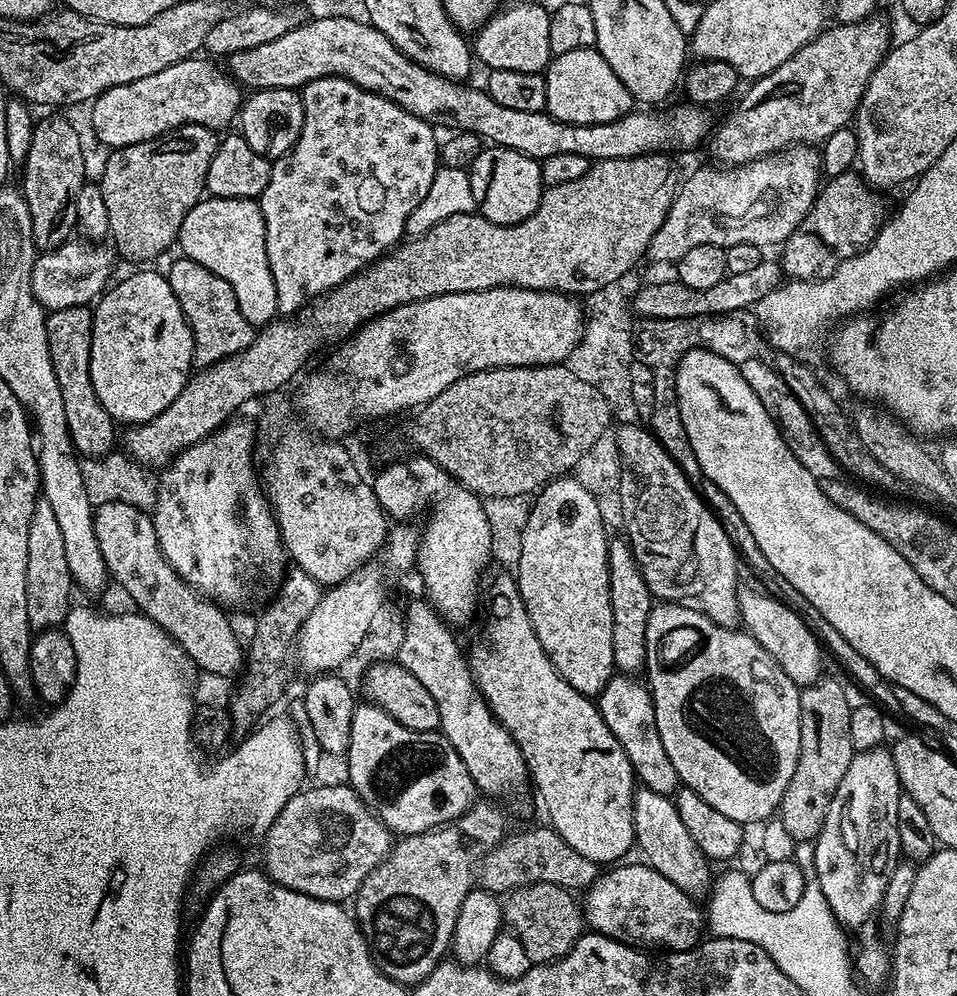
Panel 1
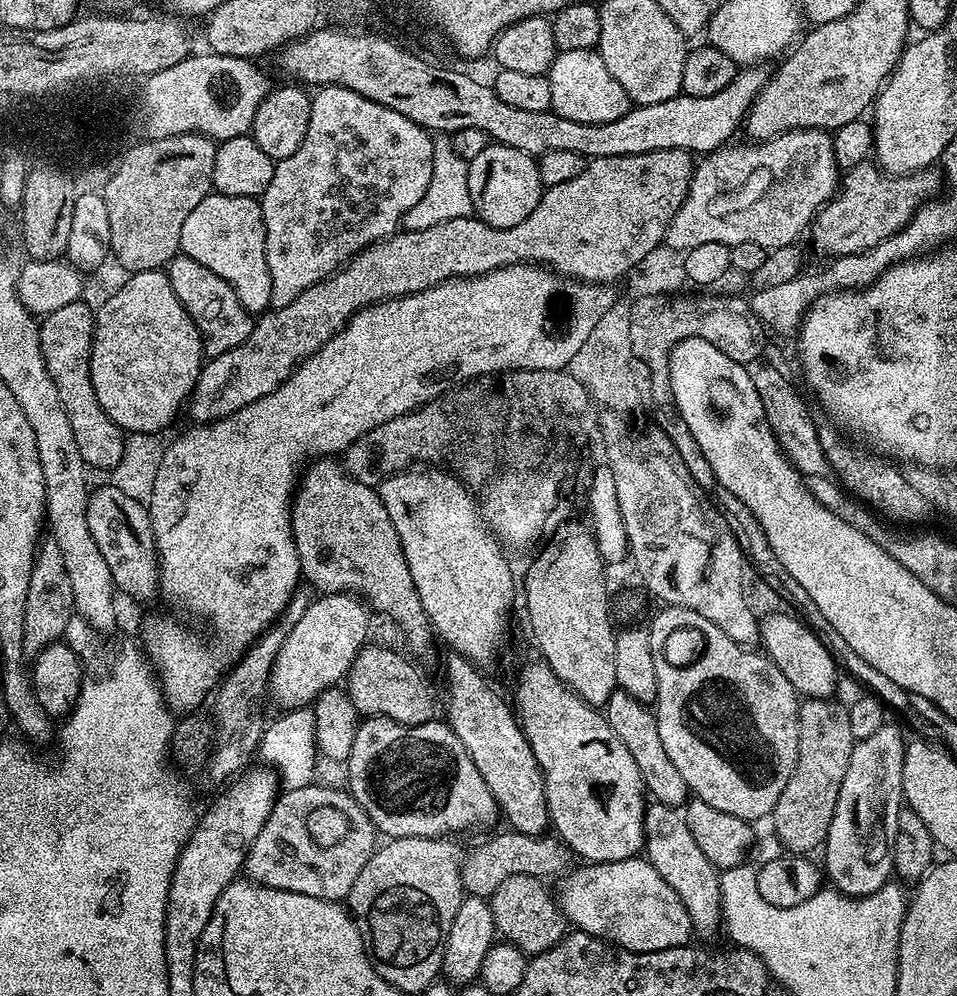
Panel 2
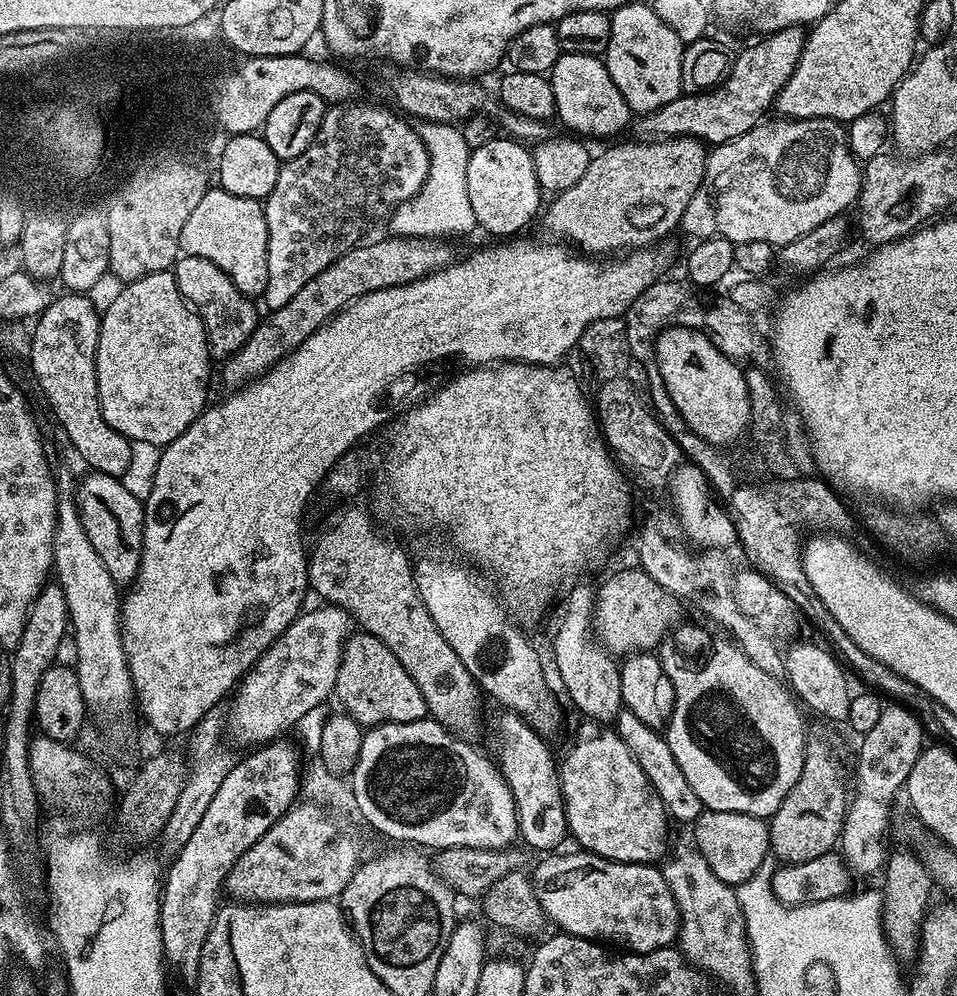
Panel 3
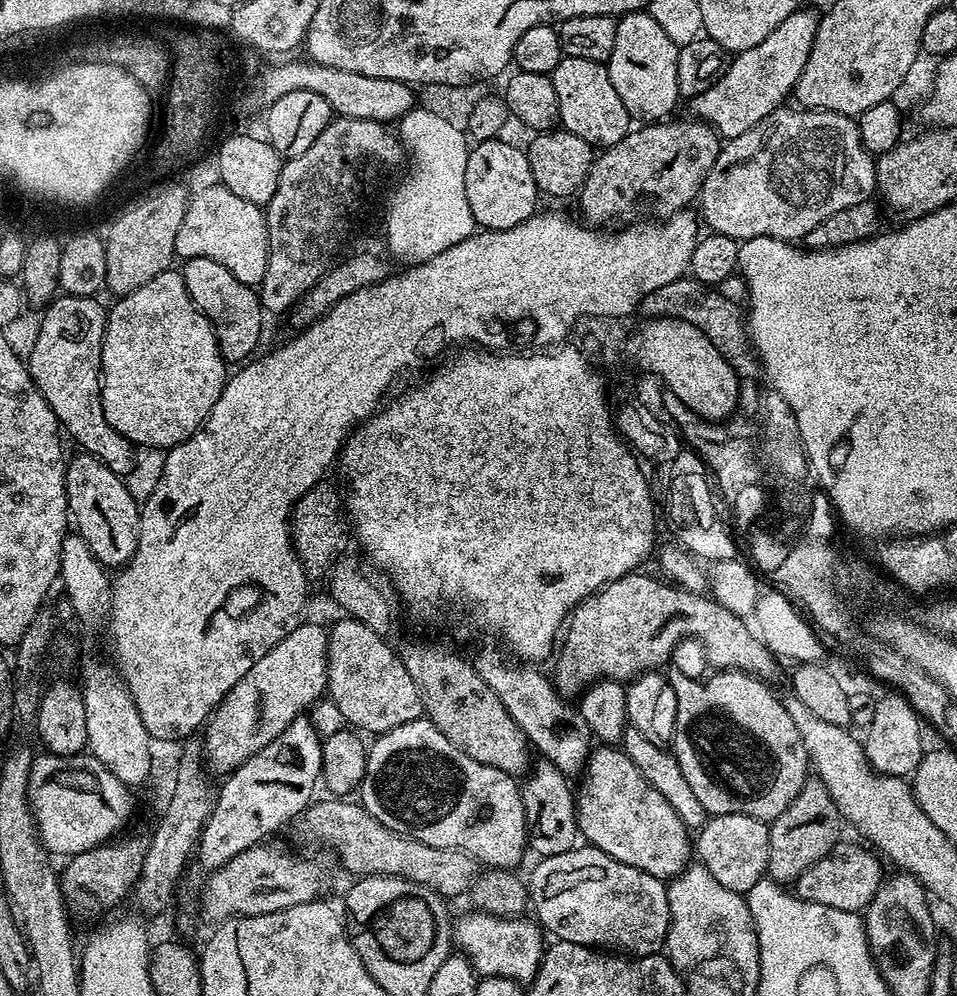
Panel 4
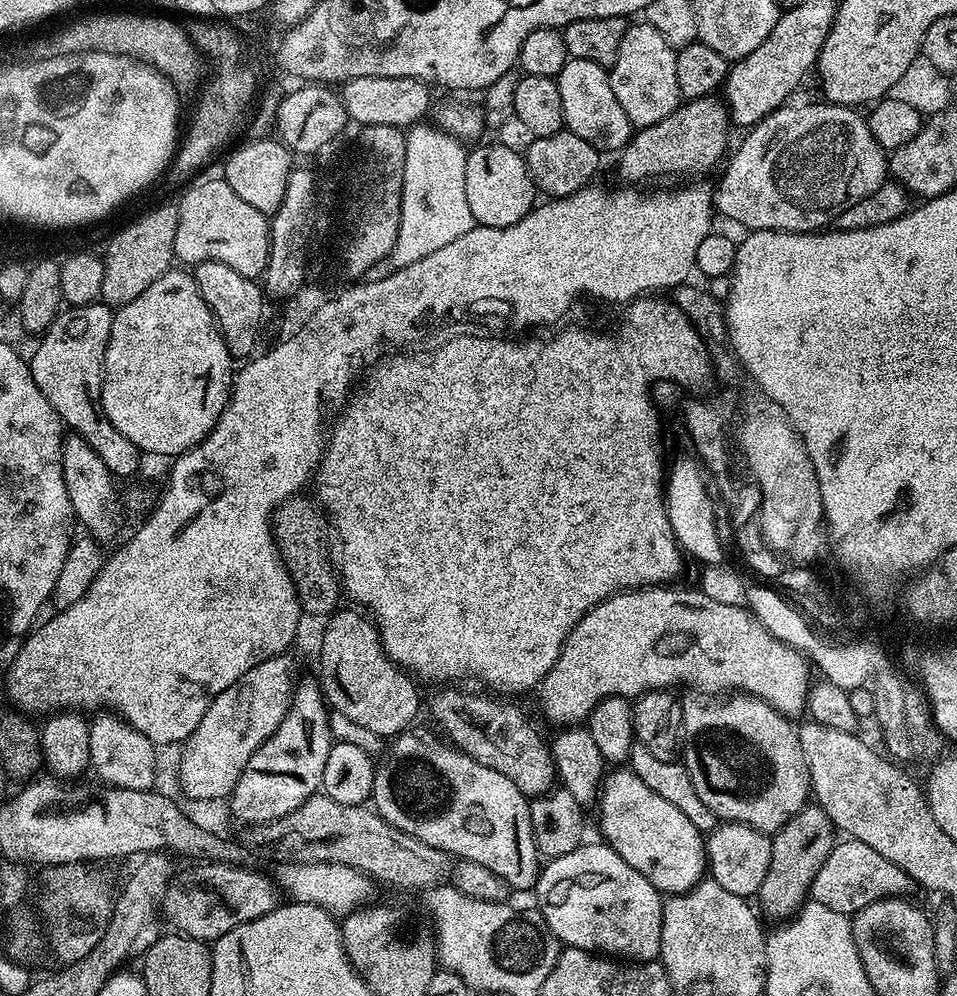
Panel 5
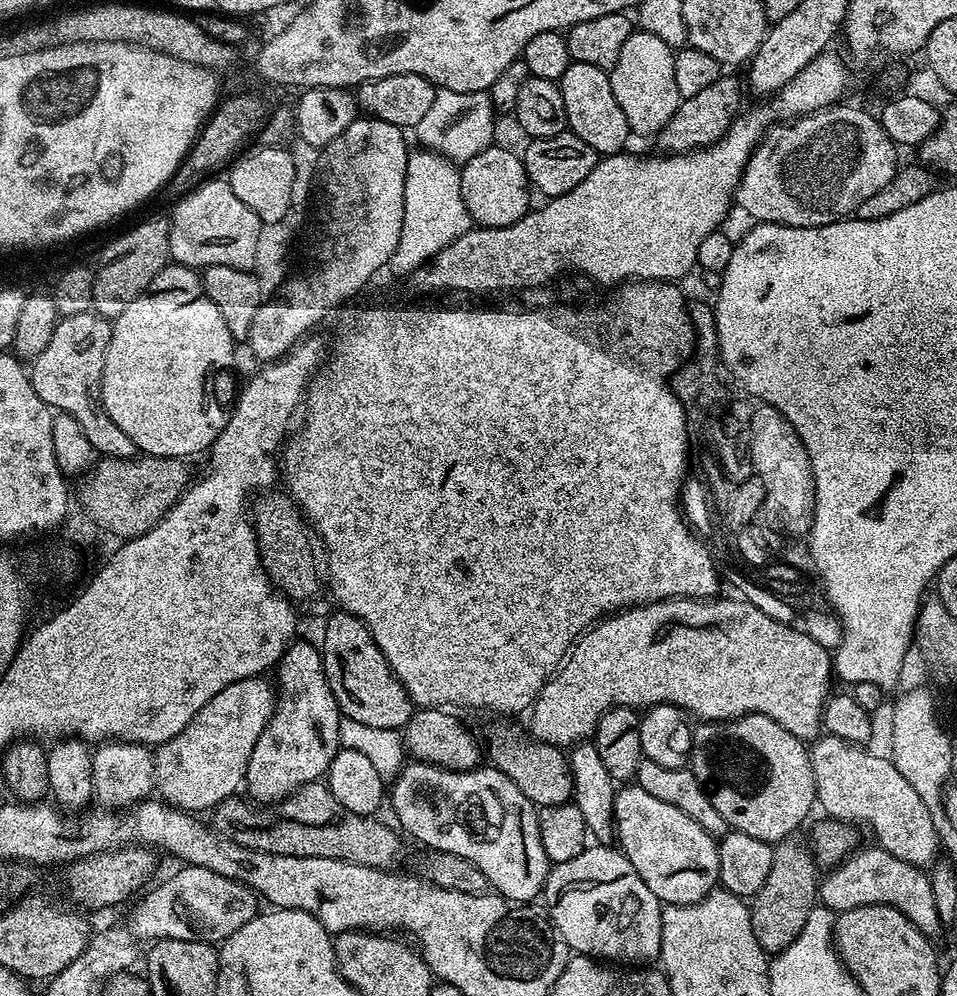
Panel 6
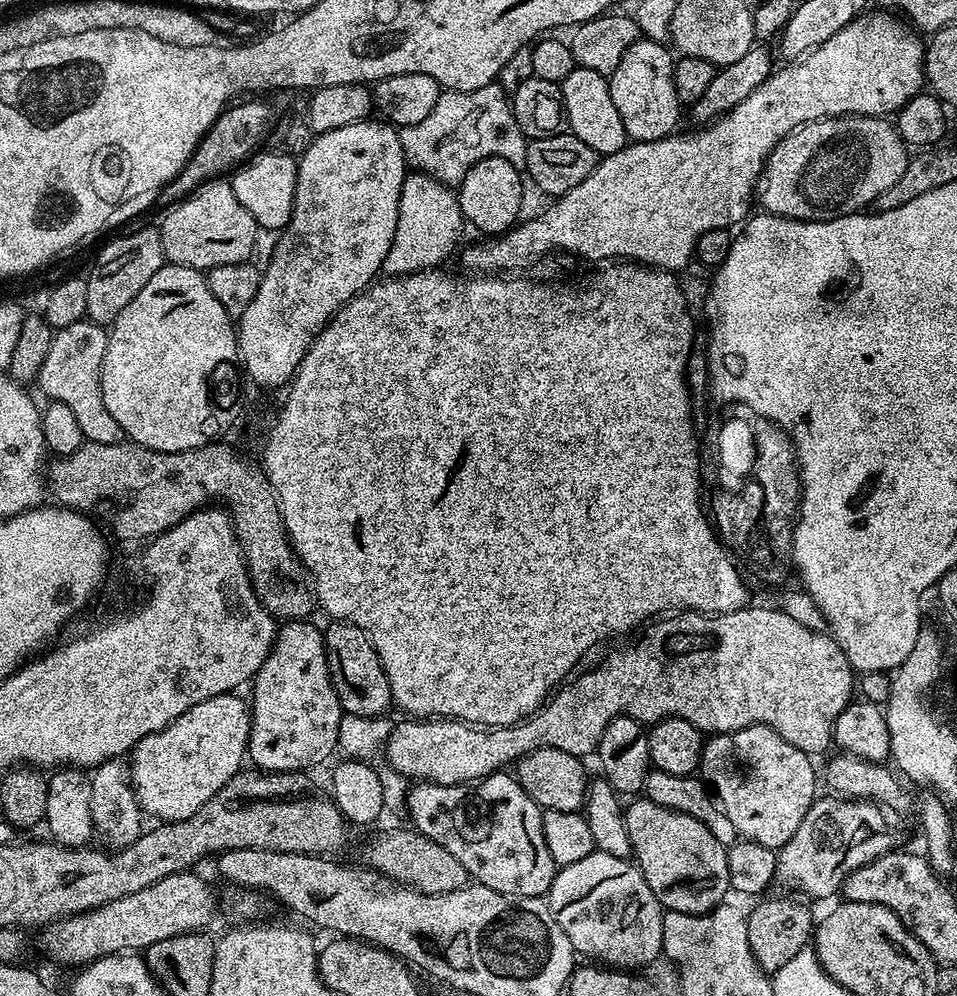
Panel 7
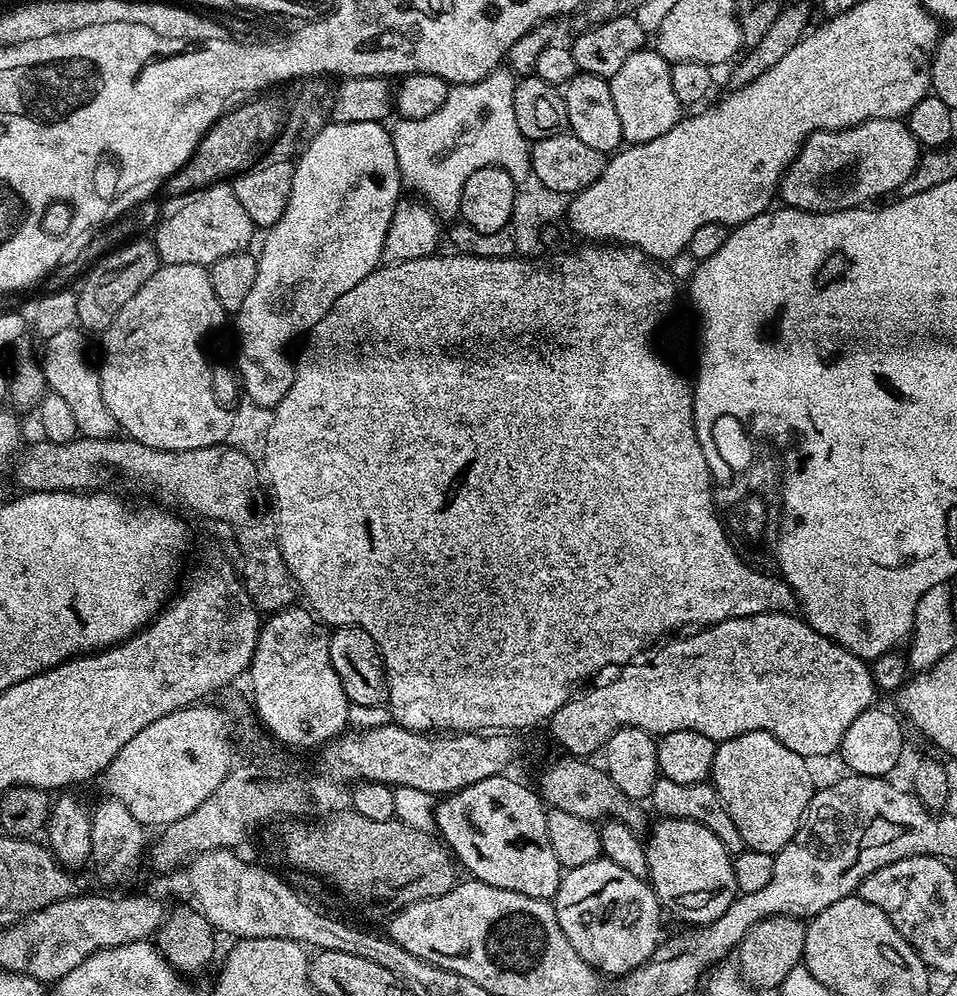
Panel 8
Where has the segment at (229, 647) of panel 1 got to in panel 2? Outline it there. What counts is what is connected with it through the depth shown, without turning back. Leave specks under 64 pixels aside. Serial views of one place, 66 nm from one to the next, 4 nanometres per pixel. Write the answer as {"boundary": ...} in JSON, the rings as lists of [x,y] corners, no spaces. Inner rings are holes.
{"boundary":[[[107,484],[98,490],[93,489],[89,493],[87,502],[86,518],[89,523],[90,534],[93,535],[94,542],[97,543],[98,550],[101,551],[102,558],[106,561],[106,566],[110,567],[110,576],[112,583],[115,585],[117,593],[129,596],[132,600],[152,600],[161,591],[160,586],[160,561],[158,559],[158,553],[156,551],[156,534],[152,530],[152,523],[148,517],[148,509],[141,501],[130,498],[130,495],[122,493],[122,491],[113,484]]]}

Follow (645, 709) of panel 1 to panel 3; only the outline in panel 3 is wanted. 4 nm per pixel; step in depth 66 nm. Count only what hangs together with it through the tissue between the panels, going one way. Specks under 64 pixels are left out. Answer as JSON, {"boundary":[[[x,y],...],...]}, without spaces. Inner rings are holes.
{"boundary":[[[622,710],[616,716],[614,731],[618,738],[622,738],[622,742],[626,742],[626,750],[630,750],[630,754],[634,754],[634,762],[638,762],[638,766],[642,766],[642,774],[646,774],[654,794],[658,794],[664,811],[668,813],[669,817],[675,823],[677,820],[680,824],[695,825],[696,819],[701,812],[705,811],[705,807],[698,798],[698,794],[694,794],[690,782],[686,782],[686,774],[682,774],[678,761],[674,759],[674,754],[670,754],[667,739],[657,729],[646,726],[646,722],[642,722],[637,715],[627,710]]]}

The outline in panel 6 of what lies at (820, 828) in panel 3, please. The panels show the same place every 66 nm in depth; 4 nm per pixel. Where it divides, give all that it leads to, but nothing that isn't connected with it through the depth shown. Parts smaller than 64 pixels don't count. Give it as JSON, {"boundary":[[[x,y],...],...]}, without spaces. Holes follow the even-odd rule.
{"boundary":[[[789,838],[775,845],[770,878],[762,882],[762,890],[758,890],[750,900],[754,938],[758,938],[765,952],[775,954],[786,950],[786,946],[802,934],[802,926],[806,926],[810,910],[818,904],[816,871],[818,865],[807,843],[799,844],[796,838]]]}

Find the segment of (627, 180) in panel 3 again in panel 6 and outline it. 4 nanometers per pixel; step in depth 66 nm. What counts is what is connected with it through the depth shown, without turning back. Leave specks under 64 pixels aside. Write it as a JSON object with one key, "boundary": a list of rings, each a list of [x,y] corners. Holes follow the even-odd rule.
{"boundary":[[[721,74],[718,82],[704,87],[699,94],[681,100],[678,110],[674,110],[674,118],[670,118],[670,122],[666,122],[666,126],[662,126],[658,134],[659,151],[664,154],[694,152],[697,148],[709,148],[714,142],[718,142],[742,111],[740,103],[744,100],[743,91],[745,89],[742,87],[741,77],[739,80],[736,76]]]}

